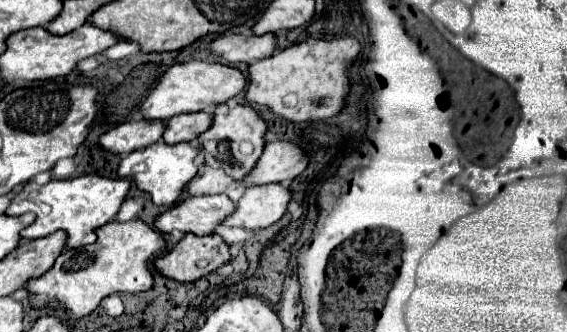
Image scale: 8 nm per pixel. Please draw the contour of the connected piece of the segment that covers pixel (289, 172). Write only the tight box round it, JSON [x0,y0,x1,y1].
[243,141,309,185]

